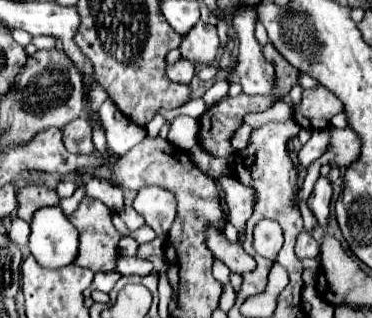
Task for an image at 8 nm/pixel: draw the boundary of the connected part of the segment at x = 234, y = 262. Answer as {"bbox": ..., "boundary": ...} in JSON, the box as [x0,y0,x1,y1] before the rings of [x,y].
{"bbox":[207,230,257,274],"boundary":[[[207,230],[207,246],[219,260],[223,260],[229,266],[231,272],[247,274],[247,272],[253,272],[257,266],[253,256],[249,256],[239,244],[229,244],[223,232]]]}

